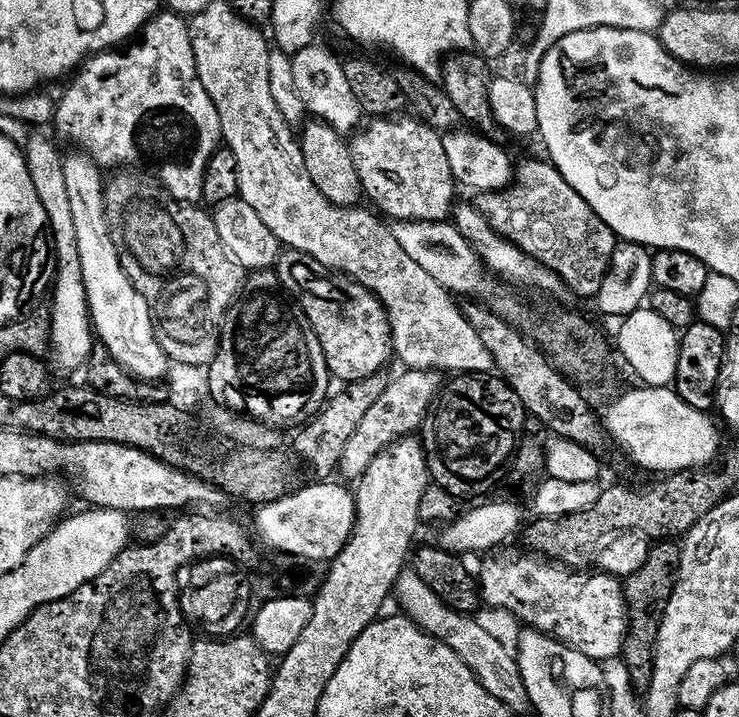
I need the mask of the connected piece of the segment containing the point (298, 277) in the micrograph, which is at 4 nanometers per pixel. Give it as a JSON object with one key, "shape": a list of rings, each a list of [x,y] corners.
{"shape":[[[293,248],[281,251],[274,271],[288,295],[306,314],[318,338],[318,346],[322,346],[329,377],[336,379],[337,376],[340,382],[364,379],[381,371],[384,363],[393,359],[388,311],[366,286]]]}

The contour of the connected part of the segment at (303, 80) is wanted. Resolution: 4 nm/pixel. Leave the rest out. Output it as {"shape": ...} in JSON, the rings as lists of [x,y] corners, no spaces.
{"shape":[[[308,45],[291,55],[294,86],[301,95],[305,111],[311,117],[321,119],[336,132],[351,133],[361,123],[360,107],[354,94],[351,93],[341,59],[337,59],[330,51],[318,45]]]}

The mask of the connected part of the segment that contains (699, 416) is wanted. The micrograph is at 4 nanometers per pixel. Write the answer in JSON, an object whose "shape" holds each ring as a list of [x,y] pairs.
{"shape":[[[642,384],[636,387],[640,388],[629,388],[617,404],[603,409],[608,424],[632,459],[661,474],[711,465],[720,446],[720,434],[715,424],[719,422],[721,413],[716,413],[717,409],[712,406],[699,408],[686,402],[675,387],[667,384]]]}

